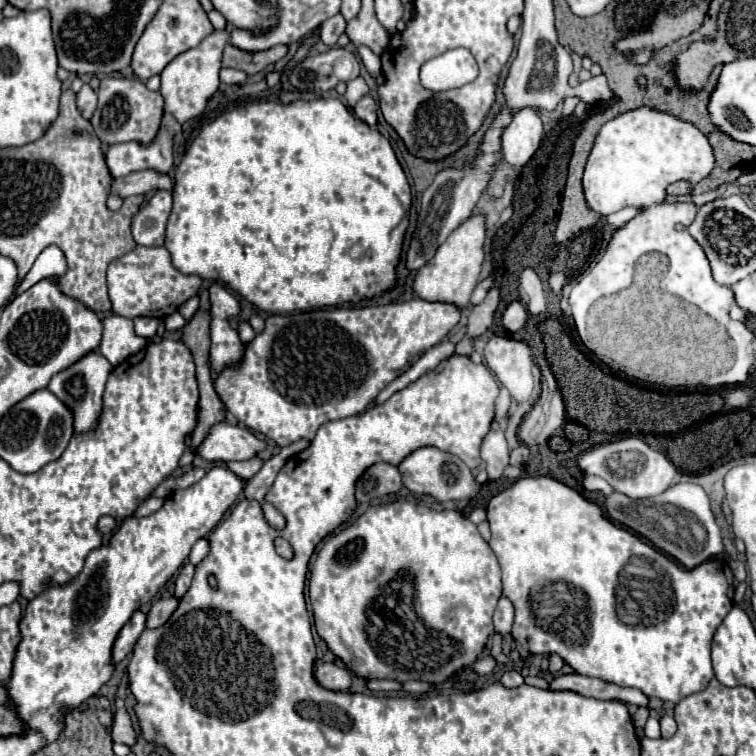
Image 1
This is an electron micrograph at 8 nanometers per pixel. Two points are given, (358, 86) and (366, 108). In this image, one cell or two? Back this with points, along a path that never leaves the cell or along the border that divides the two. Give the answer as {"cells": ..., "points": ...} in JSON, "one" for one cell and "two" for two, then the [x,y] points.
{"cells":"two","points":[[352,108],[364,96],[366,96],[366,94],[370,93]]}

